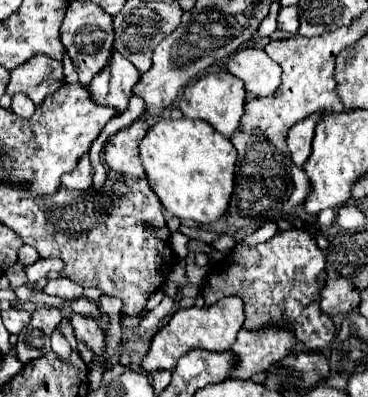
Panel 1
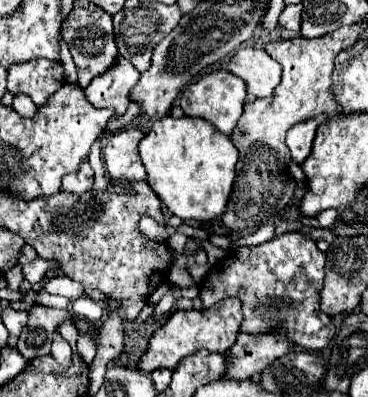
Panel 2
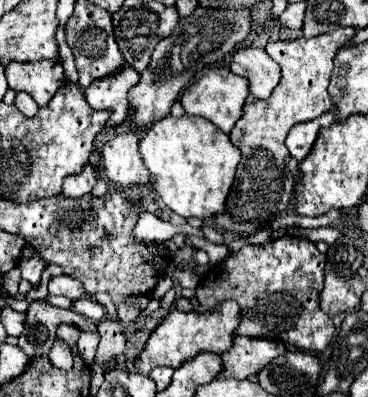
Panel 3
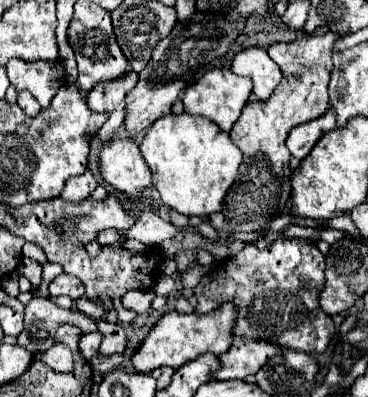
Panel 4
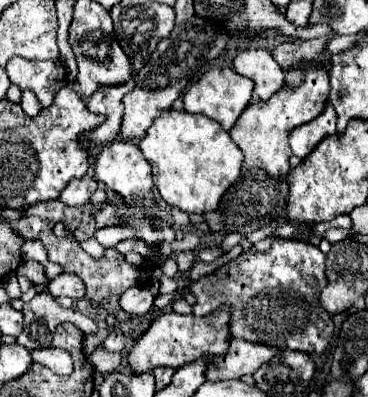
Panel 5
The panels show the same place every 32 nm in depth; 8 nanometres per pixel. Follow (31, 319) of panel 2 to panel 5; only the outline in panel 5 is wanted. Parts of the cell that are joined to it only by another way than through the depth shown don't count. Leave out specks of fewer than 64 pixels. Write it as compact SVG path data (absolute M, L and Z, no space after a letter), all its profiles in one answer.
M40 292L32 300L28 300L22 308L24 312L24 330L18 336L18 344L36 350L48 348L52 342L52 334L56 326L68 320L78 320L78 328L84 334L96 334L98 326L92 318L78 310L64 310L50 292Z

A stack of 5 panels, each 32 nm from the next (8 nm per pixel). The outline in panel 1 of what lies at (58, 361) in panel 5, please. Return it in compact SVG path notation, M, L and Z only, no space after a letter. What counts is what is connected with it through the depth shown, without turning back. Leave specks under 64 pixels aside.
M56 329L51 336L52 351L63 361L71 354L71 347L62 333Z

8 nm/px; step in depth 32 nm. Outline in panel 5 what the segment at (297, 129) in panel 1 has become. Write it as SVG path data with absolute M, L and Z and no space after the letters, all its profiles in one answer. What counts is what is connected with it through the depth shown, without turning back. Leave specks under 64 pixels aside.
M326 102L324 112L320 116L292 130L290 148L298 158L306 158L316 148L316 144L320 144L320 140L330 134L336 134L336 112L330 102Z

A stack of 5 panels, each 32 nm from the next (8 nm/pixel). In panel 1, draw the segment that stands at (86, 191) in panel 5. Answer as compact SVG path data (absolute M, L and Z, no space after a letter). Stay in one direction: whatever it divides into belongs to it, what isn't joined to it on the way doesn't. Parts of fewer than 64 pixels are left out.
M86 154L80 158L80 164L74 172L68 172L62 176L62 186L72 188L72 190L88 190L92 186L92 176L94 176L94 170Z

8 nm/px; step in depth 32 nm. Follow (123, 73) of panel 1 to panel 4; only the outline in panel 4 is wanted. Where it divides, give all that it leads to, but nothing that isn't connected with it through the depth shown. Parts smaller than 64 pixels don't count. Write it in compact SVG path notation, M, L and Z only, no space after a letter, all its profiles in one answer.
M128 72L128 76L120 80L102 82L96 84L96 88L92 88L92 92L86 96L88 108L92 108L92 112L108 114L108 120L102 124L102 128L96 132L94 138L98 138L100 142L108 142L114 138L114 134L124 122L124 96L136 86L136 82L138 74Z

